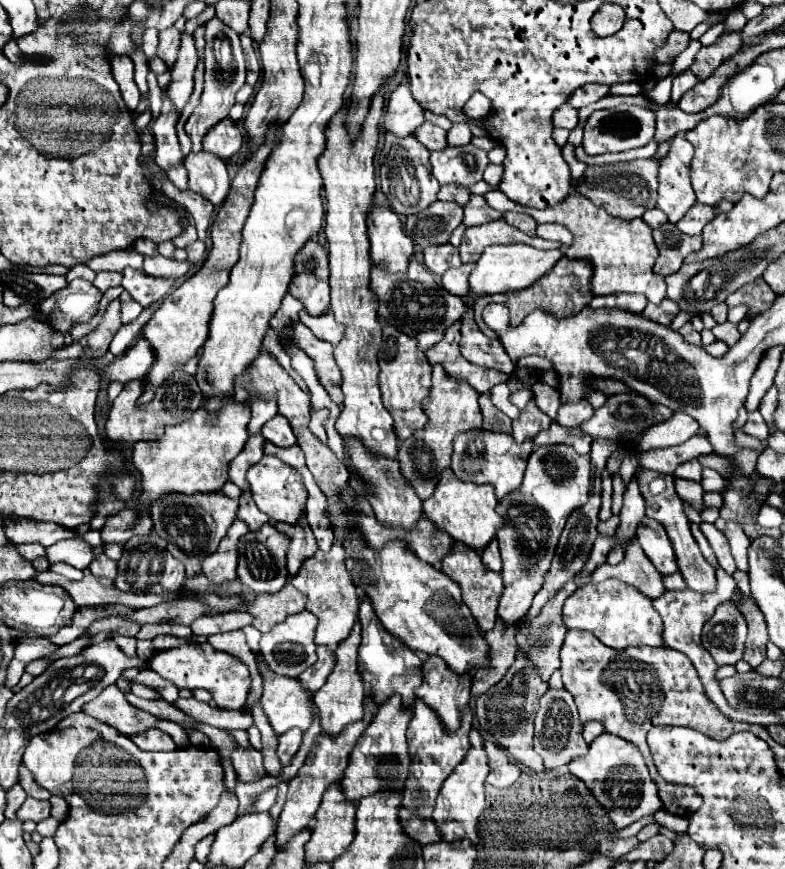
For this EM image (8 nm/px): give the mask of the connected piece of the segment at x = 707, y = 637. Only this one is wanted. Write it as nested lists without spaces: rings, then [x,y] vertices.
[[[727,600],[717,606],[715,614],[703,626],[703,646],[715,664],[737,664],[745,650],[747,622],[739,614],[737,604]]]

